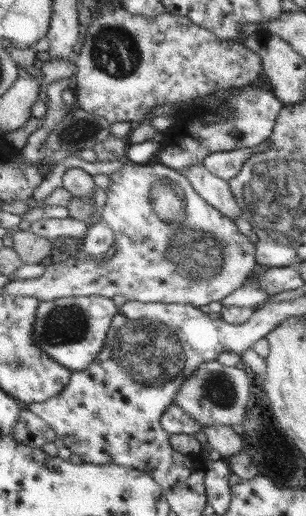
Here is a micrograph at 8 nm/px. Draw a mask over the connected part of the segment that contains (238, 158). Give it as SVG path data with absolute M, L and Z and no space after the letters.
M266 141L254 148L241 148L229 152L213 152L203 159L202 164L211 174L215 174L217 178L228 181L237 176L243 163L247 162L251 156L267 151L269 146L270 143Z

